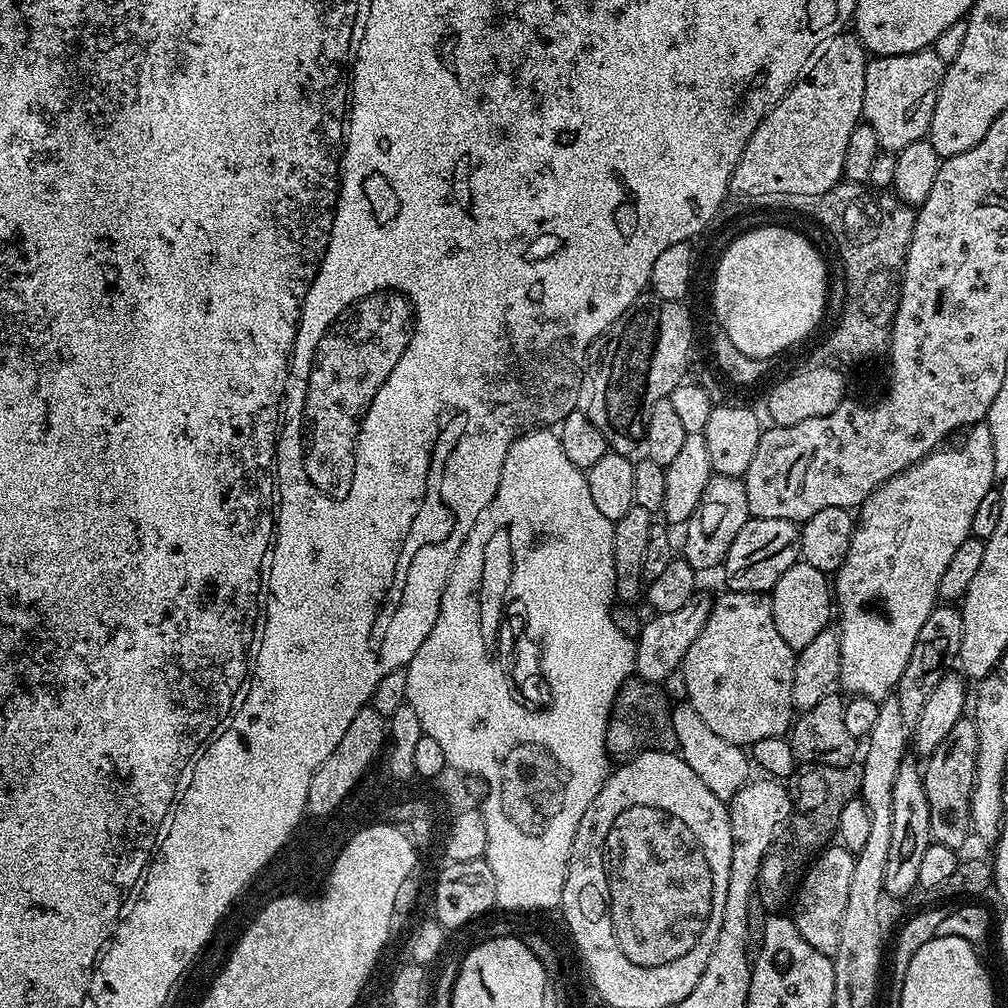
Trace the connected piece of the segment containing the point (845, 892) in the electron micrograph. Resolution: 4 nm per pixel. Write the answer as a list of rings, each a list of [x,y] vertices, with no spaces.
[[[839,842],[828,847],[808,865],[803,879],[794,893],[794,903],[790,908],[793,922],[798,926],[798,934],[822,954],[833,957],[838,950],[838,934],[842,934],[842,918],[846,914],[846,902],[850,899],[850,878],[854,874],[855,855]]]

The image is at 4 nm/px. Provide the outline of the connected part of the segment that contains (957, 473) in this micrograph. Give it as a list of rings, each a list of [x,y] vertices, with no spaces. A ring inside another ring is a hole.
[[[984,422],[973,424],[971,428],[963,429],[951,442],[890,478],[860,505],[854,520],[850,550],[844,565],[834,576],[838,620],[840,616],[838,684],[841,689],[845,688],[845,693],[865,696],[877,702],[883,702],[895,693],[902,670],[906,670],[906,662],[910,662],[910,650],[914,650],[918,630],[922,630],[926,618],[930,618],[933,608],[937,607],[938,582],[942,582],[942,574],[946,566],[950,566],[950,558],[954,558],[958,546],[972,536],[974,513],[985,494],[997,483],[994,462],[990,430]],[[875,600],[880,603],[880,608],[872,608]]]

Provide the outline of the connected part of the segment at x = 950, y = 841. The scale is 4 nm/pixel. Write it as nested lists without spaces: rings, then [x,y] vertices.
[[[972,718],[958,721],[939,748],[927,757],[922,771],[926,802],[930,802],[930,830],[935,843],[960,850],[963,849],[963,844],[970,840],[972,831],[970,802],[976,781],[977,762],[978,730],[976,721]]]

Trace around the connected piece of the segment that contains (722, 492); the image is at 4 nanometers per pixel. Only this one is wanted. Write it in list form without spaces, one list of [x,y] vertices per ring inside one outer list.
[[[713,475],[702,490],[702,502],[698,502],[698,510],[683,525],[684,552],[682,559],[689,566],[697,570],[703,568],[719,569],[724,559],[730,554],[730,546],[734,546],[734,538],[738,538],[738,530],[746,526],[749,520],[748,499],[746,498],[746,486],[739,476]]]

